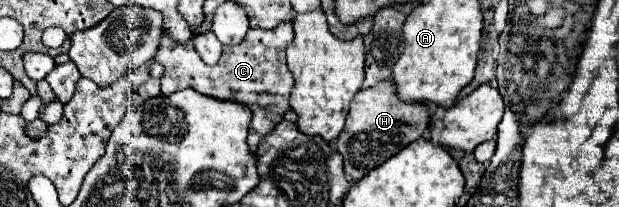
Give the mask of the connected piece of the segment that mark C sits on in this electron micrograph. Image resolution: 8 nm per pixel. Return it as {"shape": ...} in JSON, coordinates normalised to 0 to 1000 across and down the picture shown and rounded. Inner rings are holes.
{"shape":[[[470,106],[454,116],[444,145],[402,145],[396,193],[383,222],[363,232],[360,271],[347,319],[334,319],[312,232],[312,193],[283,203],[276,174],[263,174],[250,290],[267,329],[260,367],[260,454],[279,454],[296,425],[309,425],[341,473],[376,483],[399,512],[409,541],[409,609],[402,647],[402,725],[415,763],[418,676],[431,657],[454,580],[457,551],[470,531],[467,464],[473,435],[473,367],[460,309],[460,242],[473,203],[473,126]],[[447,338],[447,425],[441,406],[441,367]]]}

